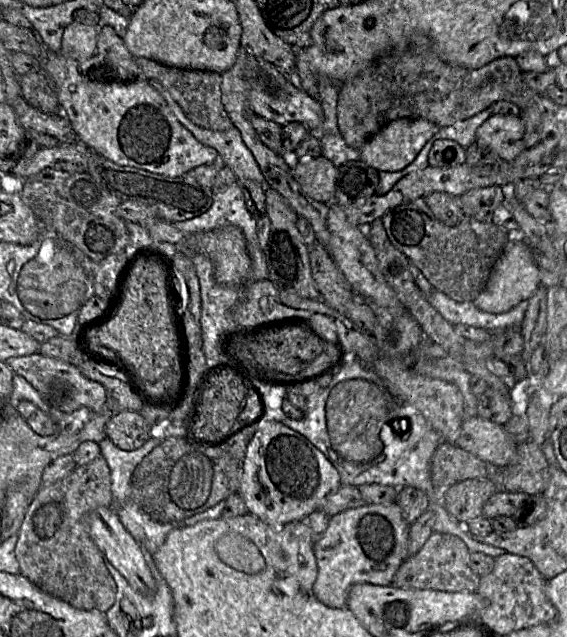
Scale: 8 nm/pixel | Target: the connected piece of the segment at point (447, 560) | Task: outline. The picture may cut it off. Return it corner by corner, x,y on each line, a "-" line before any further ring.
433,532
423,547
413,556
408,556
393,576
391,585
400,589
439,590
445,592
477,592
480,578
469,567
471,552
459,537

